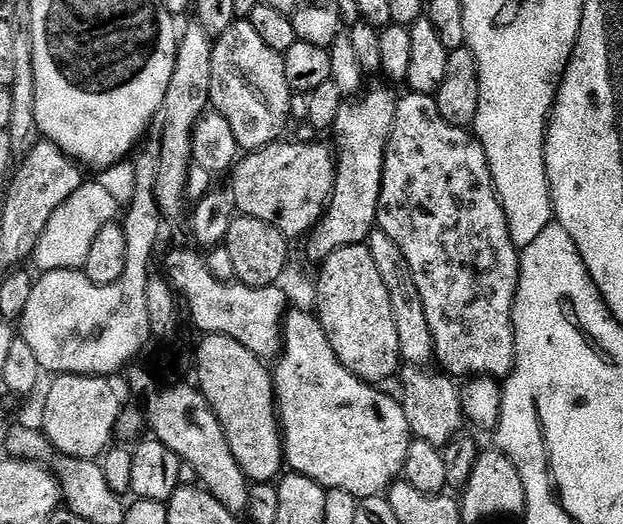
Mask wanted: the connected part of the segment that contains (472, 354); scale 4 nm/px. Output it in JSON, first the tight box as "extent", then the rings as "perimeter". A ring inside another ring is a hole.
{"extent":[377,91,520,379],"perimeter":[[[411,91],[406,95],[403,101],[397,102],[391,135],[386,141],[377,228],[394,242],[403,264],[406,263],[411,272],[422,321],[445,368],[442,369],[454,379],[505,379],[514,367],[511,362],[514,351],[512,318],[520,261],[517,246],[511,243],[502,204],[490,179],[486,153],[477,137],[438,116],[433,96]],[[498,325],[502,325],[502,345],[498,345]]]}

